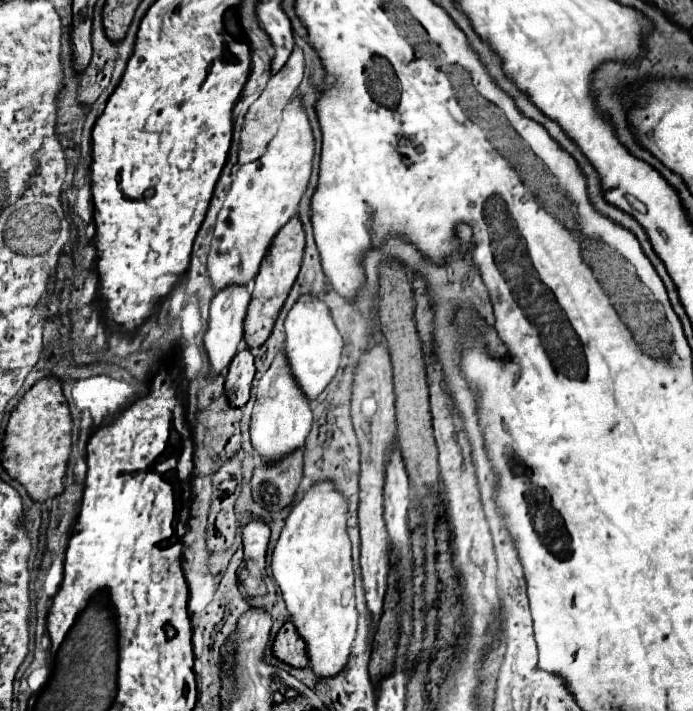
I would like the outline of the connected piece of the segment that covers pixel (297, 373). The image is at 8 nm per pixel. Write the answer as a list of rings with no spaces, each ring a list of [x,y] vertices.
[[[309,294],[301,296],[297,304],[289,310],[285,320],[285,330],[287,330],[285,356],[291,366],[291,374],[301,392],[305,394],[305,398],[315,400],[325,390],[325,386],[331,382],[331,378],[339,368],[339,358],[343,348],[341,334],[331,320],[329,308],[321,300]]]

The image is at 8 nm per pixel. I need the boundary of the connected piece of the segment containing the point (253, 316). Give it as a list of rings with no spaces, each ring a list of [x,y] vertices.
[[[291,218],[289,224],[285,228],[279,230],[279,234],[275,236],[271,248],[269,248],[269,256],[267,260],[263,260],[261,270],[255,278],[255,290],[253,290],[253,298],[249,302],[247,308],[247,316],[245,316],[245,342],[247,348],[257,348],[259,344],[263,344],[269,338],[269,332],[273,330],[273,324],[291,292],[291,286],[299,274],[301,268],[301,258],[303,258],[303,248],[305,248],[305,232],[303,226],[299,222],[299,218]]]

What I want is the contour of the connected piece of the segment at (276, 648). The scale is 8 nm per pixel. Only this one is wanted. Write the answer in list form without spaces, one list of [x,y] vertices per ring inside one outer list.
[[[285,622],[273,642],[273,656],[293,668],[305,668],[309,658],[303,638],[297,634],[291,622]]]

